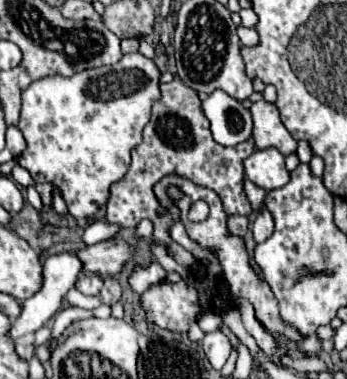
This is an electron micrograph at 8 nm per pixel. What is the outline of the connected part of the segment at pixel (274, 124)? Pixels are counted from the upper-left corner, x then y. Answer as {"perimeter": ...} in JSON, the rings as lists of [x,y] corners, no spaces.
{"perimeter":[[[259,100],[251,106],[251,116],[253,116],[253,140],[259,150],[273,146],[283,156],[295,154],[297,140],[283,126],[275,104]]]}

